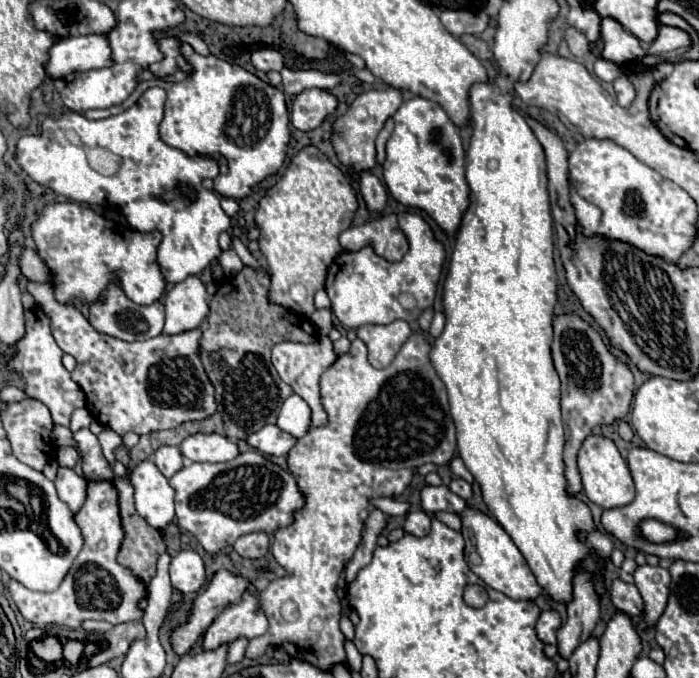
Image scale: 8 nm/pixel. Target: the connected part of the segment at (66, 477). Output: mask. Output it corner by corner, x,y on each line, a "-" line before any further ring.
59,468
55,486
57,486
59,498
71,508
73,514
77,514
87,496
87,480
77,476
71,468

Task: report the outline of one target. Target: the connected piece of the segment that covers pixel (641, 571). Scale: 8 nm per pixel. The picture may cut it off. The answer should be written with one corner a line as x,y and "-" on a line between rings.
639,566
635,570
635,586
643,596
645,614
641,618
641,628
653,626
667,606
669,596
669,572
661,566

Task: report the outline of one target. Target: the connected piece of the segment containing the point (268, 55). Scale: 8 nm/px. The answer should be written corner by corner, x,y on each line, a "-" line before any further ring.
259,48
259,50
253,50
251,64
261,72
269,72
269,70
279,72
283,68
283,56
275,48

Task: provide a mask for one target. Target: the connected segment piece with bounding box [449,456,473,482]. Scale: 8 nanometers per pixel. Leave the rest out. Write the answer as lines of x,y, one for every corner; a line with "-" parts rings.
457,456
457,458
453,458
451,460
451,472
455,474
455,476
459,476
459,478
463,478
463,480
467,480
467,482
473,482
473,476
469,474
469,470
465,468
465,464
463,464
463,460

